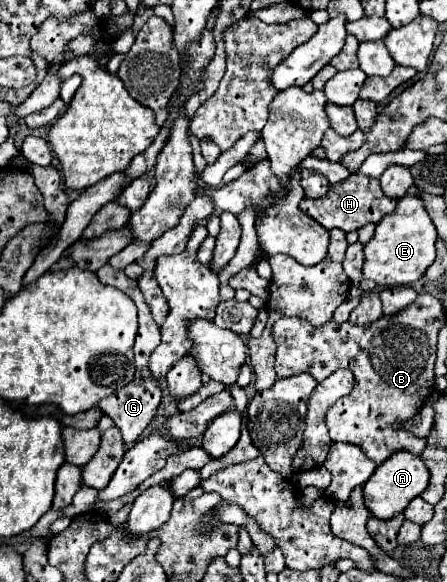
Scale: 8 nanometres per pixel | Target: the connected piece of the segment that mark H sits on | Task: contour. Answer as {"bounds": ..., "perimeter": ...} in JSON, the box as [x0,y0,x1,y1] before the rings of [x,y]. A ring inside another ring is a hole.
{"bounds":[300,175,396,233],"perimeter":[[[350,175],[344,181],[330,187],[330,191],[320,199],[302,199],[300,209],[318,221],[324,229],[342,229],[344,233],[356,231],[368,223],[378,223],[384,215],[392,213],[396,207],[396,199],[390,199],[382,193],[378,179],[368,175]]]}

